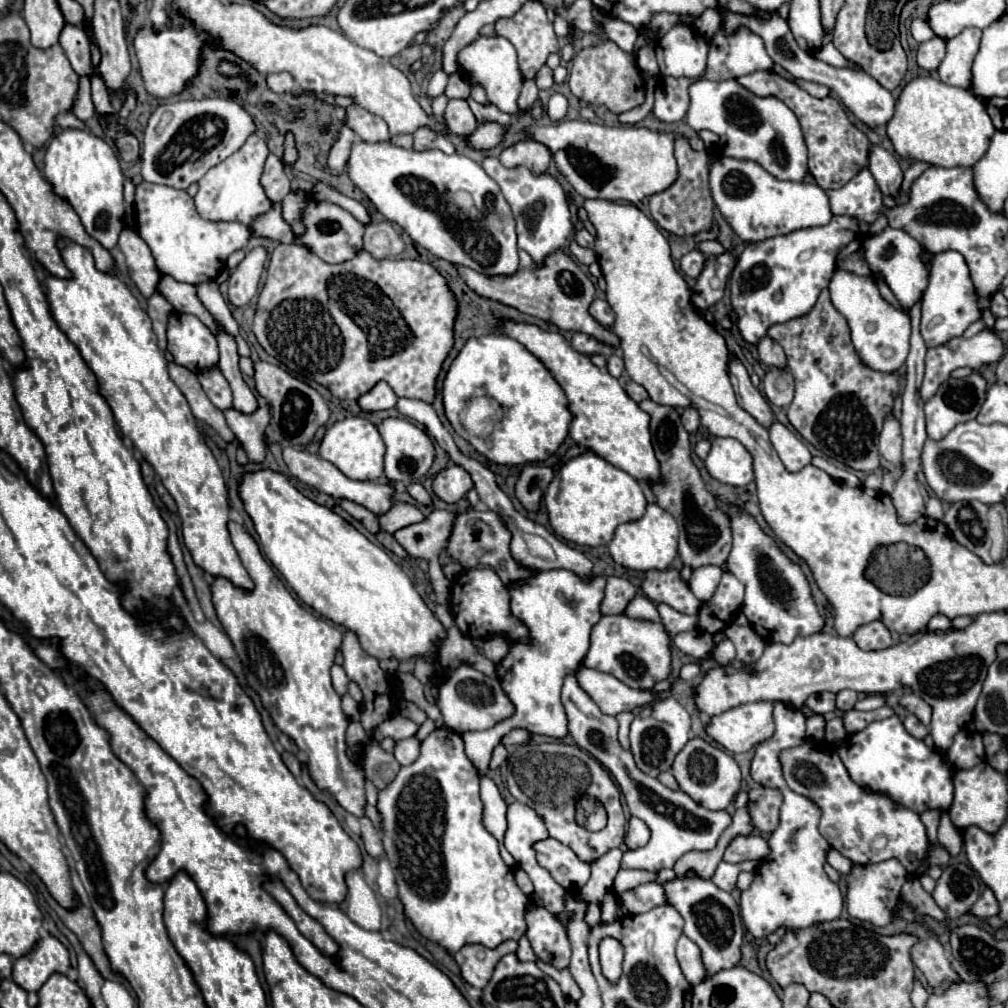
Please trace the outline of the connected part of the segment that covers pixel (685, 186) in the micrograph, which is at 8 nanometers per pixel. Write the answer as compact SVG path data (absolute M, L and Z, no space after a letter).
M679 139L679 143L675 143L675 157L679 163L679 179L667 191L661 191L649 199L649 211L657 225L665 231L673 235L693 235L711 227L715 203L709 191L709 169L715 161L715 153L693 151L687 139Z

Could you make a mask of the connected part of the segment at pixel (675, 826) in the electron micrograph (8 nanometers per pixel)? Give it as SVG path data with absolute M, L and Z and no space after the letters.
M567 675L561 691L561 701L569 719L569 735L573 741L585 749L589 755L593 755L617 781L621 787L629 813L633 817L639 817L645 821L645 825L651 829L651 839L645 847L639 847L635 851L625 851L621 869L647 869L647 871L659 871L663 867L673 867L679 857L683 857L689 851L711 851L715 849L721 833L729 827L731 815L727 811L711 811L703 805L695 803L687 793L673 791L659 783L655 777L645 775L633 761L633 755L625 749L621 749L617 741L617 719L611 715L601 713L597 703L581 689L577 675Z

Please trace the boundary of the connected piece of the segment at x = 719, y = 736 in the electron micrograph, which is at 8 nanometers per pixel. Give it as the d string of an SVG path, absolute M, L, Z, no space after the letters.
M745 703L711 717L705 733L727 751L743 753L773 735L775 725L771 713L771 703Z

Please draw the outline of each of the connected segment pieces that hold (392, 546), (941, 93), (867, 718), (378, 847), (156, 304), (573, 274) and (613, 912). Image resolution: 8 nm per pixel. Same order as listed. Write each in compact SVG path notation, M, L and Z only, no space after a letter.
M379 531L379 533L377 533L377 539L383 543L383 547L385 547L385 549L393 551L397 557L403 557L403 559L407 559L407 557L409 557L409 555L407 555L407 551L397 543L397 539L395 539L393 535L387 535L385 531Z
M915 77L911 79L895 105L895 115L887 123L887 135L895 147L895 151L903 159L915 159L915 161L925 161L929 165L939 165L939 167L973 167L987 151L989 139L993 137L993 123L983 109L981 99L977 99L971 91L961 89L961 87L951 87L939 79L933 77Z
M879 707L875 711L857 711L857 709L851 709L851 711L847 711L843 715L843 725L845 725L847 735L853 735L853 733L863 731L869 723L885 719L885 717L891 717L891 715L893 715L893 711L889 707Z
M361 817L359 823L361 823L361 837L363 837L363 843L365 843L367 853L369 853L373 859L379 861L381 857L385 857L381 833L375 829L375 825L373 825L367 817Z
M155 291L151 297L149 297L149 311L147 311L153 319L153 329L157 333L157 339L159 339L159 349L165 351L167 347L167 339L165 339L165 325L167 325L167 319L169 315L173 313L173 307L171 303L159 293Z
M559 249L559 251L553 251L551 255L547 255L543 259L543 263L533 263L525 251L519 253L519 259L521 259L519 271L515 275L507 275L507 277L503 277L503 275L485 277L485 275L465 269L465 267L457 267L457 269L459 269L461 277L465 279L465 283L481 297L499 301L503 305L511 305L511 307L519 309L521 313L539 317L543 321L551 321L561 331L581 331L581 333L601 339L603 343L619 347L617 345L619 339L611 331L607 331L599 323L595 323L595 319L589 315L589 305L595 297L595 287L593 287L591 279L579 269L579 265L575 263L573 257L565 255Z
M609 891L601 901L601 921L603 923L615 923L617 919L619 919L619 915L617 915L617 899Z

